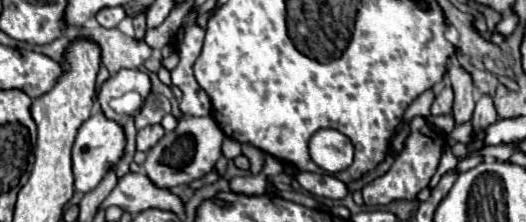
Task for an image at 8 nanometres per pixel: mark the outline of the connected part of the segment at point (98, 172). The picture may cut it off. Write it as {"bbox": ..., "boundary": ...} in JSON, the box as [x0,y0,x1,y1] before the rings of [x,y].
{"bbox":[72,111,126,193],"boundary":[[[102,111],[90,115],[90,119],[84,121],[82,127],[78,129],[78,135],[76,135],[76,141],[72,147],[74,187],[82,193],[92,191],[104,179],[104,175],[118,165],[118,161],[124,155],[124,147],[126,147],[126,135],[124,135],[124,127],[120,123],[110,121]]]}

